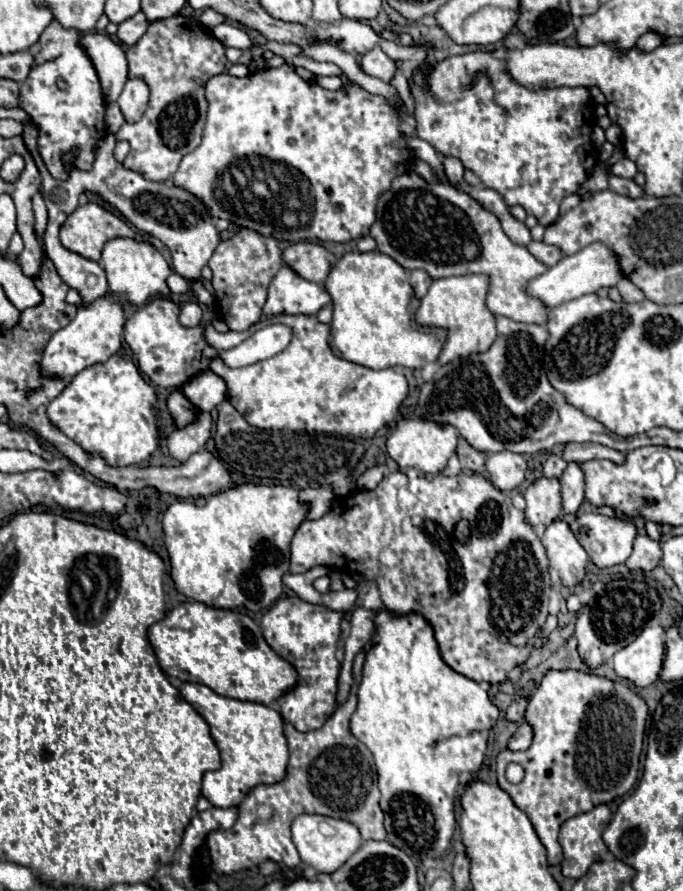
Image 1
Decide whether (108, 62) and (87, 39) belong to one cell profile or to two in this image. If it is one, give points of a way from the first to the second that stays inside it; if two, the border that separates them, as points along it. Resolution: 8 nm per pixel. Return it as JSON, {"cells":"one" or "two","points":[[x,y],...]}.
{"cells":"one","points":[[107,54]]}

